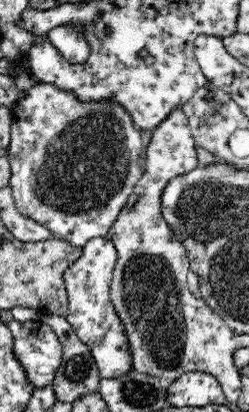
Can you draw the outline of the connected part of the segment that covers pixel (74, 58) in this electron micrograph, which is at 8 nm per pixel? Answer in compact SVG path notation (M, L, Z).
M75 24L74 26L61 26L55 32L49 33L47 41L59 50L65 61L73 65L85 63L91 53L89 42L83 35L83 26Z

